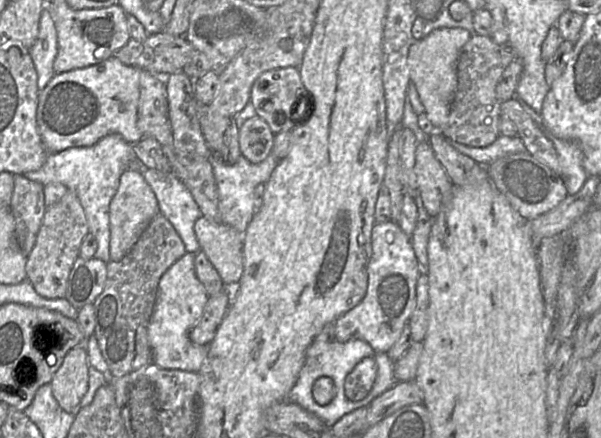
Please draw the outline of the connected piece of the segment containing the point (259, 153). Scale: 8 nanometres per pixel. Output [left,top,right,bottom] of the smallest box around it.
[239,116,273,164]

